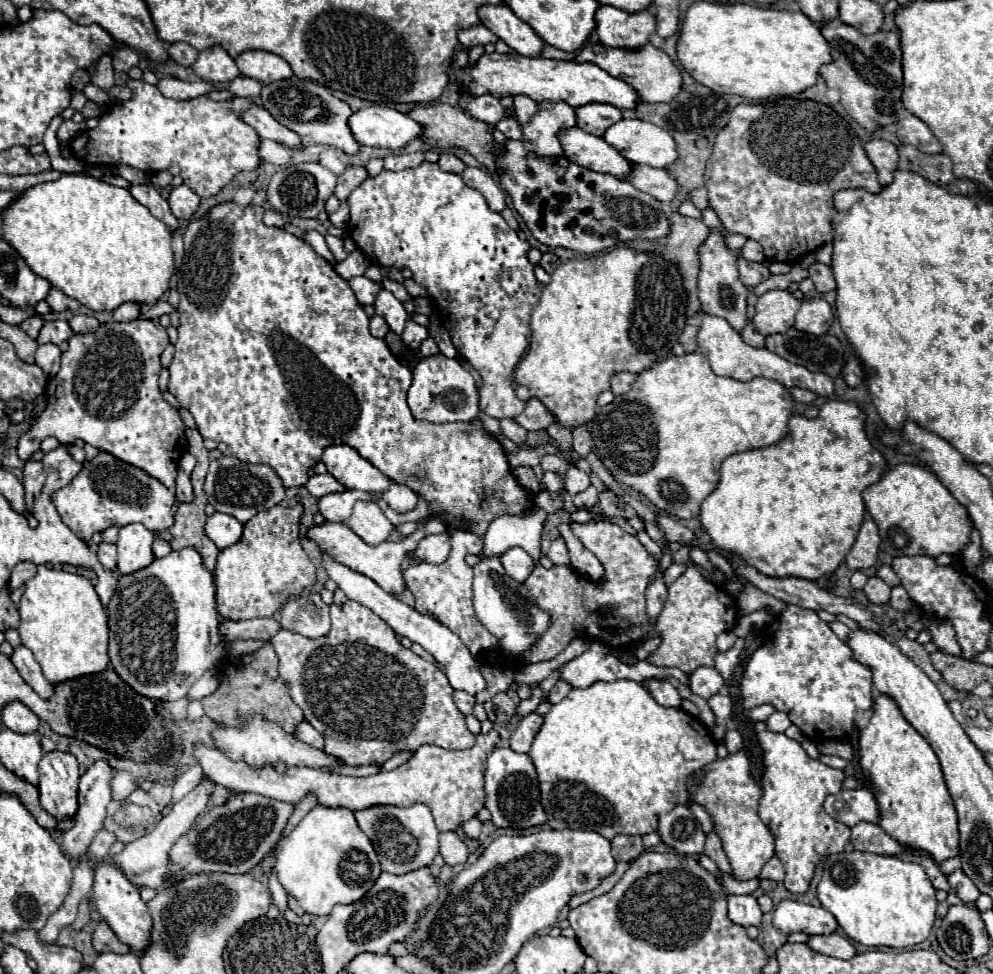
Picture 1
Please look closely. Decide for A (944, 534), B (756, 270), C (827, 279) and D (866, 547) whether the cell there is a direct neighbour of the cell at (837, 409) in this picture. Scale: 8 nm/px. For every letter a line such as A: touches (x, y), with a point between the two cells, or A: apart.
A: touches (866, 488)
B: apart
C: apart
D: touches (856, 538)

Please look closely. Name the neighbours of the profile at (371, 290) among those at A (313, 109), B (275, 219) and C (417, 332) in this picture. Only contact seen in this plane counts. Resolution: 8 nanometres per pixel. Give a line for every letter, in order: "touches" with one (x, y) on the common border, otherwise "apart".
A: apart
B: apart
C: apart

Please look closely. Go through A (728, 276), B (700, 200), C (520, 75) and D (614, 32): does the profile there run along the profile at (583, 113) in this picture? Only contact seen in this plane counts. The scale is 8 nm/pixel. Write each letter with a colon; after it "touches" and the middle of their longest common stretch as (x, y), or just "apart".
A: apart
B: apart
C: touches (599, 102)
D: apart

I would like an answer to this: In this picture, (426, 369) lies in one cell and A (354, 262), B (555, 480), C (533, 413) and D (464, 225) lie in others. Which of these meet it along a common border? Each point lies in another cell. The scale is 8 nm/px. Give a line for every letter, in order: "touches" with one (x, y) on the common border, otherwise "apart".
A: apart
B: apart
C: apart
D: touches (478, 400)

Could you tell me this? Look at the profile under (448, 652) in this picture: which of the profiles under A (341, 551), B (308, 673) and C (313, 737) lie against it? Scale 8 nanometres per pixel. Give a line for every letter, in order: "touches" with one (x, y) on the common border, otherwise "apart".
A: touches (359, 573)
B: touches (375, 615)
C: apart

